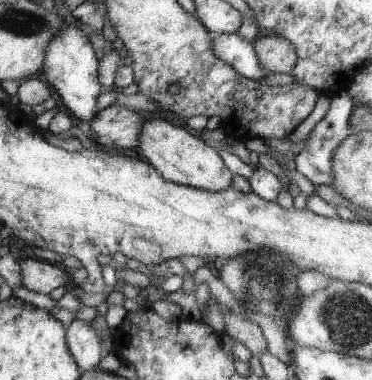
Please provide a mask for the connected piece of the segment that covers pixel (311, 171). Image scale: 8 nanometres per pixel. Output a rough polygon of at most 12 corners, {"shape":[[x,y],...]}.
{"shape":[[346,90],[330,96],[296,169],[313,186],[335,182],[331,156],[353,135],[354,104]]}

